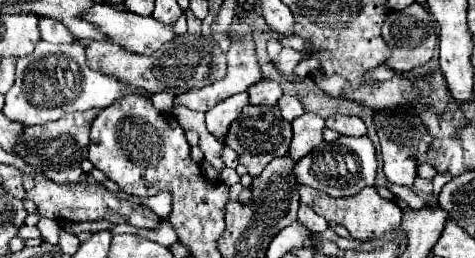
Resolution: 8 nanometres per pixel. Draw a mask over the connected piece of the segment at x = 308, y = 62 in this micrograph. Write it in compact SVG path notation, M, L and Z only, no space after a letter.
M305 57L297 67L295 67L295 73L299 77L307 77L311 71L317 71L319 69L319 61L313 59L313 57Z

